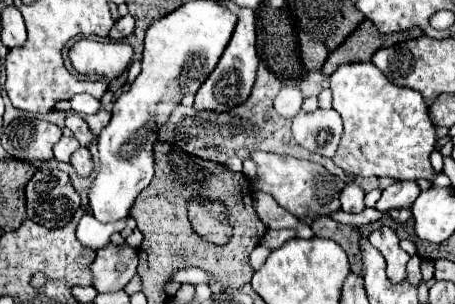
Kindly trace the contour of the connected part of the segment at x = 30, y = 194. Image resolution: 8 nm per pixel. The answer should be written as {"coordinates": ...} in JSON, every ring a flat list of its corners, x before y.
{"coordinates":[[37,167,37,173,25,187,25,195,27,217,49,229,67,225,81,205,69,175,55,167]]}

